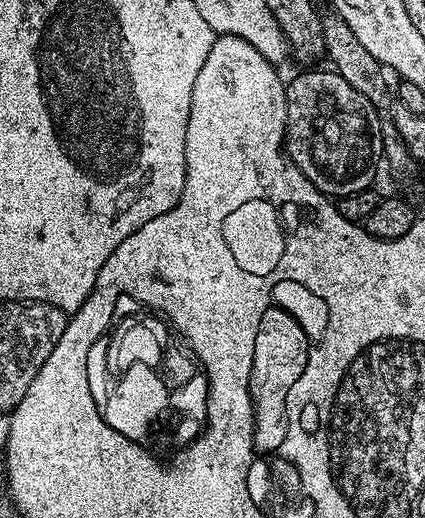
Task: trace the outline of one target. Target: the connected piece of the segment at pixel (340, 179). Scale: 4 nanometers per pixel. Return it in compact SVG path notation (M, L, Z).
M323 69L299 73L287 86L287 126L282 144L291 162L332 199L365 191L376 183L383 157L383 126L380 110L370 97L357 91L341 74Z

